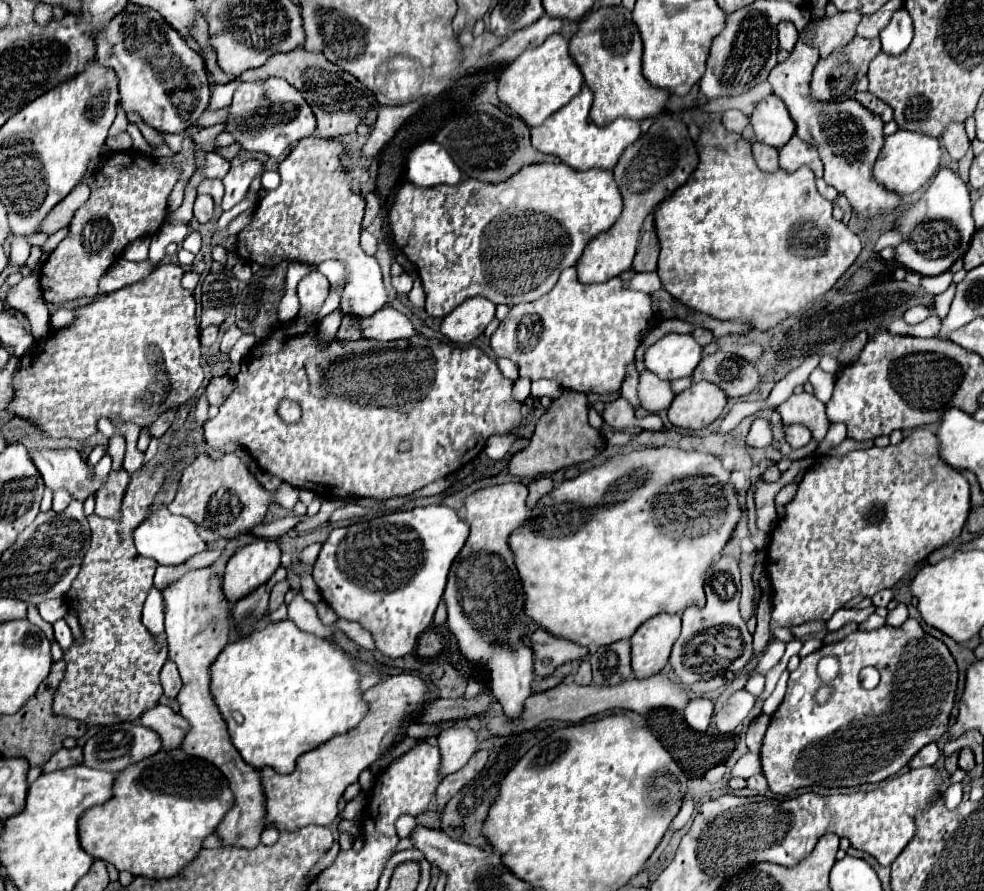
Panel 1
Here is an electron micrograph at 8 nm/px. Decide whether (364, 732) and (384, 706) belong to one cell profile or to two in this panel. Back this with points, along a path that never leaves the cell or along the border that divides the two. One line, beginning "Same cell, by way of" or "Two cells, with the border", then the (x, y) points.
Same cell, by way of (372, 720)

